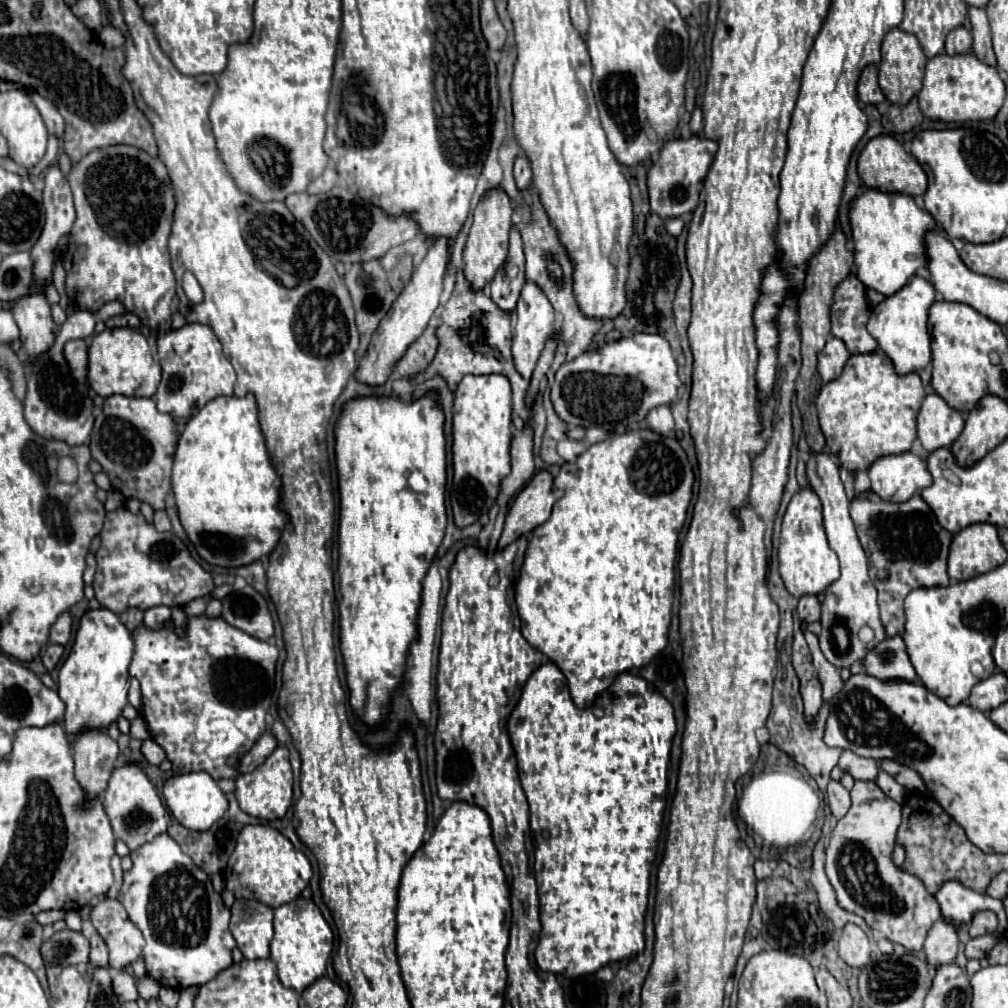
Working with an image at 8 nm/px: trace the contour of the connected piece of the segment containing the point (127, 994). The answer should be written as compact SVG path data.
M113 972L113 992L119 998L119 1002L129 1002L129 1000L137 1000L137 980L135 976L127 974L127 972Z

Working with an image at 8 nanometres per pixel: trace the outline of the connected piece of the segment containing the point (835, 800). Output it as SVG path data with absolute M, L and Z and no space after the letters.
M831 780L829 786L827 786L827 798L829 798L829 808L831 808L831 814L839 820L847 814L849 806L851 806L851 798L849 798L849 792L841 786L841 782L835 782Z

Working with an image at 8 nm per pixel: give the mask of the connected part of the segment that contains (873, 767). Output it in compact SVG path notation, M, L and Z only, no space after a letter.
M845 750L839 758L839 764L837 764L843 772L851 774L855 780L875 780L877 778L877 772L879 772L879 766L875 760L871 758L863 758L863 756L857 756L849 750Z

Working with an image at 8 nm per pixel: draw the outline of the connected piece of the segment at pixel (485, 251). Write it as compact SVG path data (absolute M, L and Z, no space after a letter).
M491 188L485 192L473 210L473 224L469 230L469 238L463 250L463 260L465 260L465 276L473 284L475 290L481 290L485 282L493 280L495 272L503 266L507 258L507 248L509 248L509 230L511 230L511 200L503 190Z

